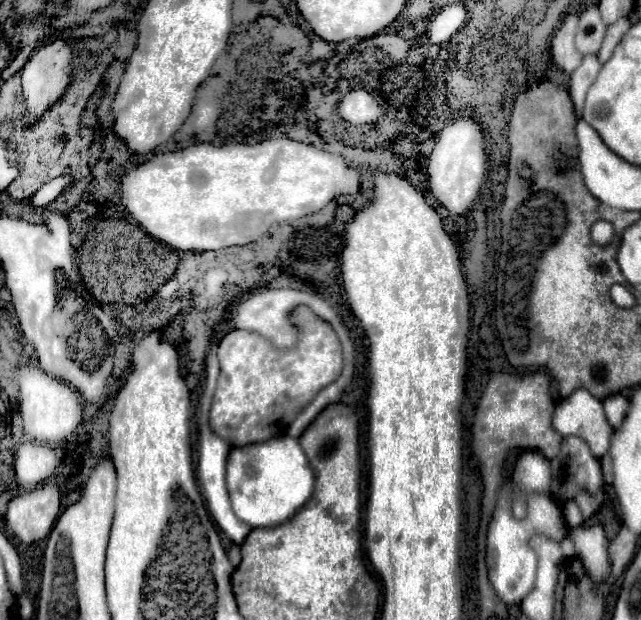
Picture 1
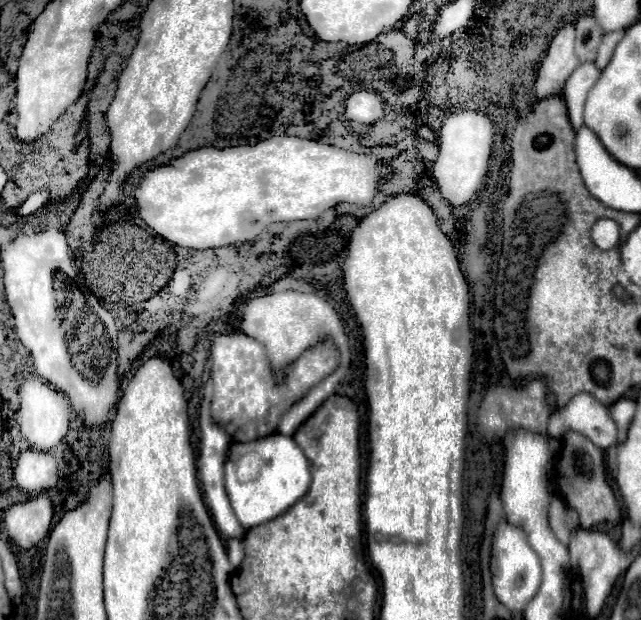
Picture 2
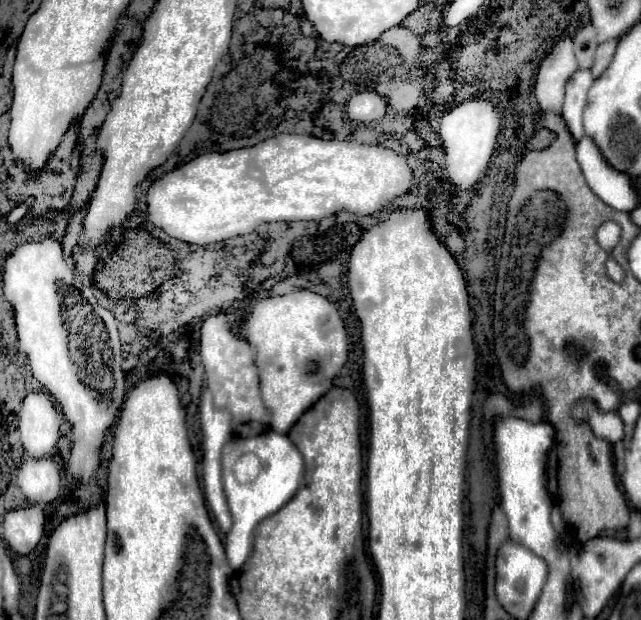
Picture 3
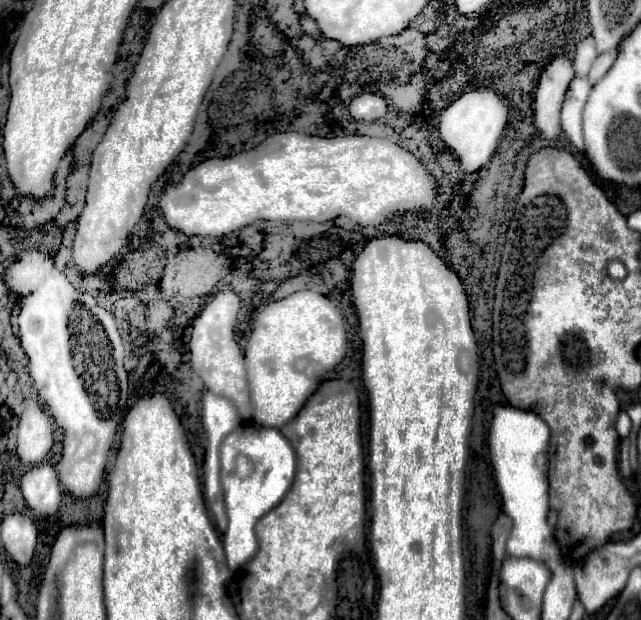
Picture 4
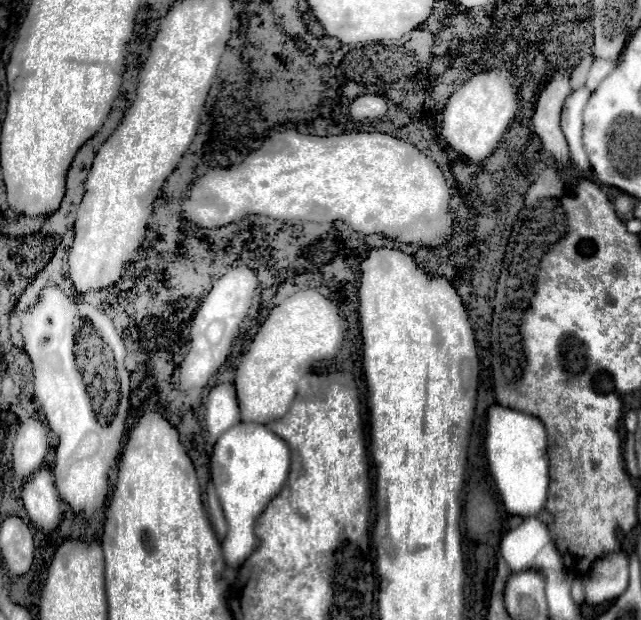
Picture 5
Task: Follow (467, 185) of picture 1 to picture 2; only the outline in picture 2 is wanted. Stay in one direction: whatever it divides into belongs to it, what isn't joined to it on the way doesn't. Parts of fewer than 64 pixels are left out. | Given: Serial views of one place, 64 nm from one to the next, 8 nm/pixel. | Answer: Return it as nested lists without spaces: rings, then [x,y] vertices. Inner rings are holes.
[[[464,110],[462,114],[452,114],[446,118],[438,132],[438,156],[432,164],[432,176],[438,186],[438,192],[452,206],[462,206],[474,200],[476,190],[480,188],[484,174],[488,170],[488,160],[492,152],[492,120],[480,112]]]

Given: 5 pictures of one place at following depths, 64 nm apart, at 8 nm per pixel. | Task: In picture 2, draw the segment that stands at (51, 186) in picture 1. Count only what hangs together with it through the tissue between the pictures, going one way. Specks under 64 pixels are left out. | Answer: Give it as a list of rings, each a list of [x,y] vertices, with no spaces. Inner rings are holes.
[[[46,188],[32,194],[24,203],[18,207],[17,215],[25,216],[35,212],[44,206],[50,199],[50,191]]]

